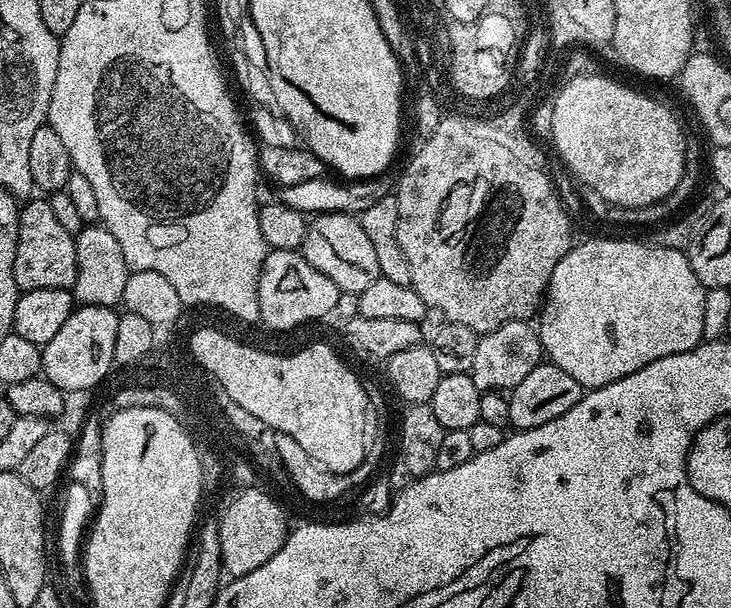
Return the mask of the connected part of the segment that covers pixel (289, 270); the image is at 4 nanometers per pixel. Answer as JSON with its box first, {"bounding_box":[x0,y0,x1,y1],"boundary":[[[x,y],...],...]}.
{"bounding_box":[258,248,340,333],"boundary":[[[274,248],[264,256],[258,278],[258,306],[265,329],[291,333],[299,324],[308,324],[311,320],[330,315],[340,299],[340,288],[334,286],[326,274],[314,270],[314,266],[310,266],[310,262],[306,262],[299,251]]]}

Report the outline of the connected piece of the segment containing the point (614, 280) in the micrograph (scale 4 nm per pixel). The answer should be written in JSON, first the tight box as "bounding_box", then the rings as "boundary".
{"bounding_box":[538,240,706,390],"boundary":[[[588,240],[585,244],[577,243],[560,259],[558,266],[554,266],[554,274],[550,278],[544,303],[538,313],[540,347],[543,355],[551,363],[566,370],[566,374],[570,374],[570,378],[575,378],[586,390],[613,384],[638,370],[642,370],[642,366],[650,366],[650,362],[654,362],[658,358],[666,358],[670,354],[682,354],[701,344],[704,340],[702,310],[704,309],[705,291],[706,289],[698,282],[684,252],[673,248],[661,248],[652,242],[643,244],[640,240]]]}

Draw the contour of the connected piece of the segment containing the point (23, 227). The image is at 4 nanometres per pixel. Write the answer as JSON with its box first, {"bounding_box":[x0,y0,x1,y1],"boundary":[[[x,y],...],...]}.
{"bounding_box":[14,199,76,292],"boundary":[[[29,199],[20,210],[14,282],[17,289],[25,292],[43,288],[71,289],[76,277],[76,242],[73,233],[67,232],[59,224],[58,218],[54,218],[54,210],[50,210],[47,199],[36,199]]]}

